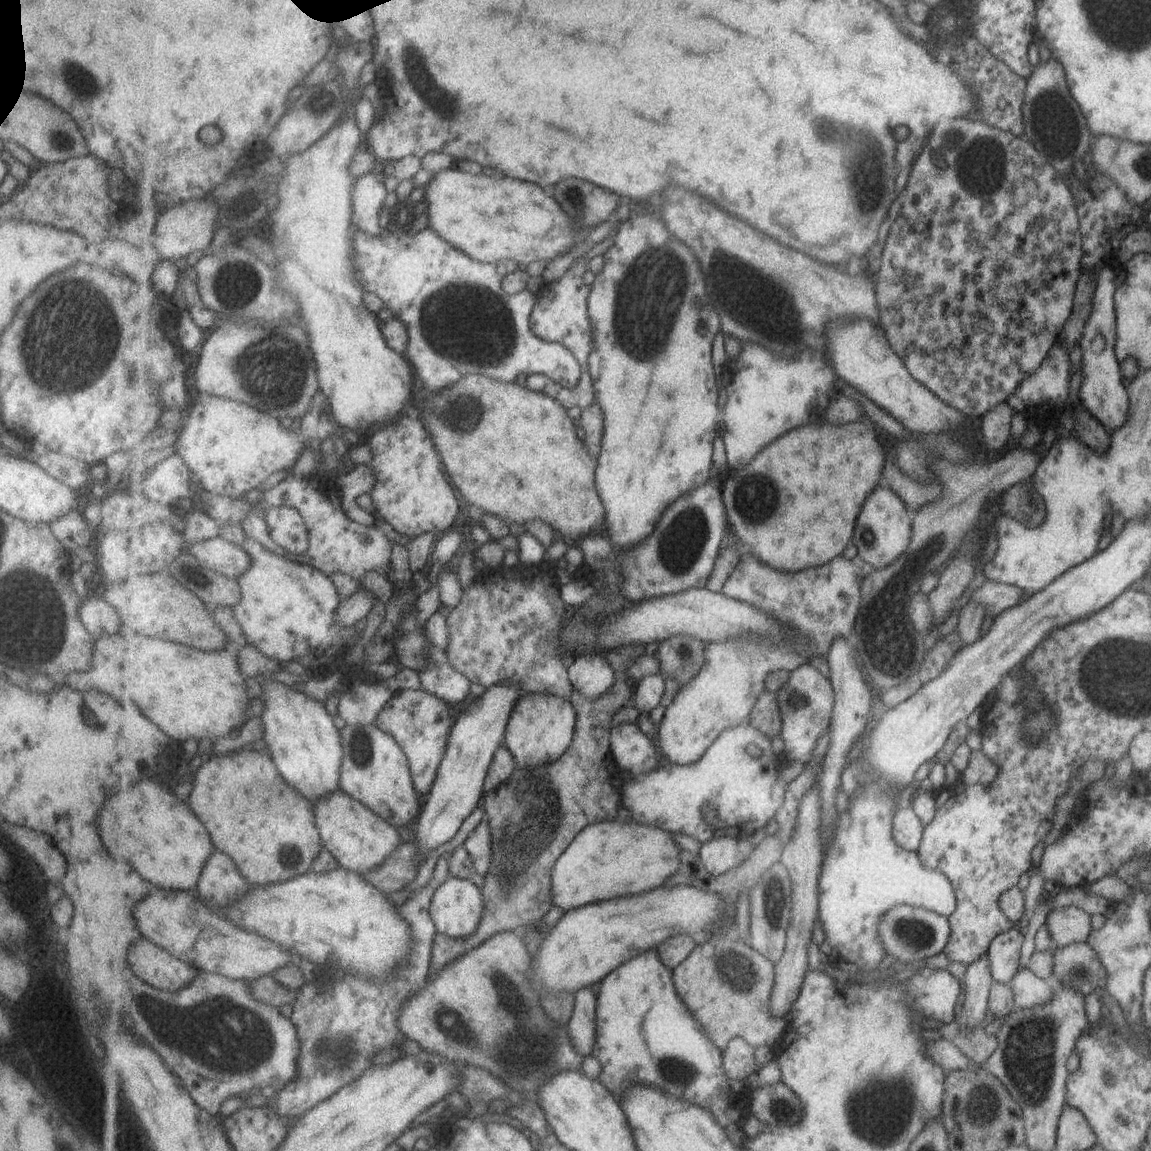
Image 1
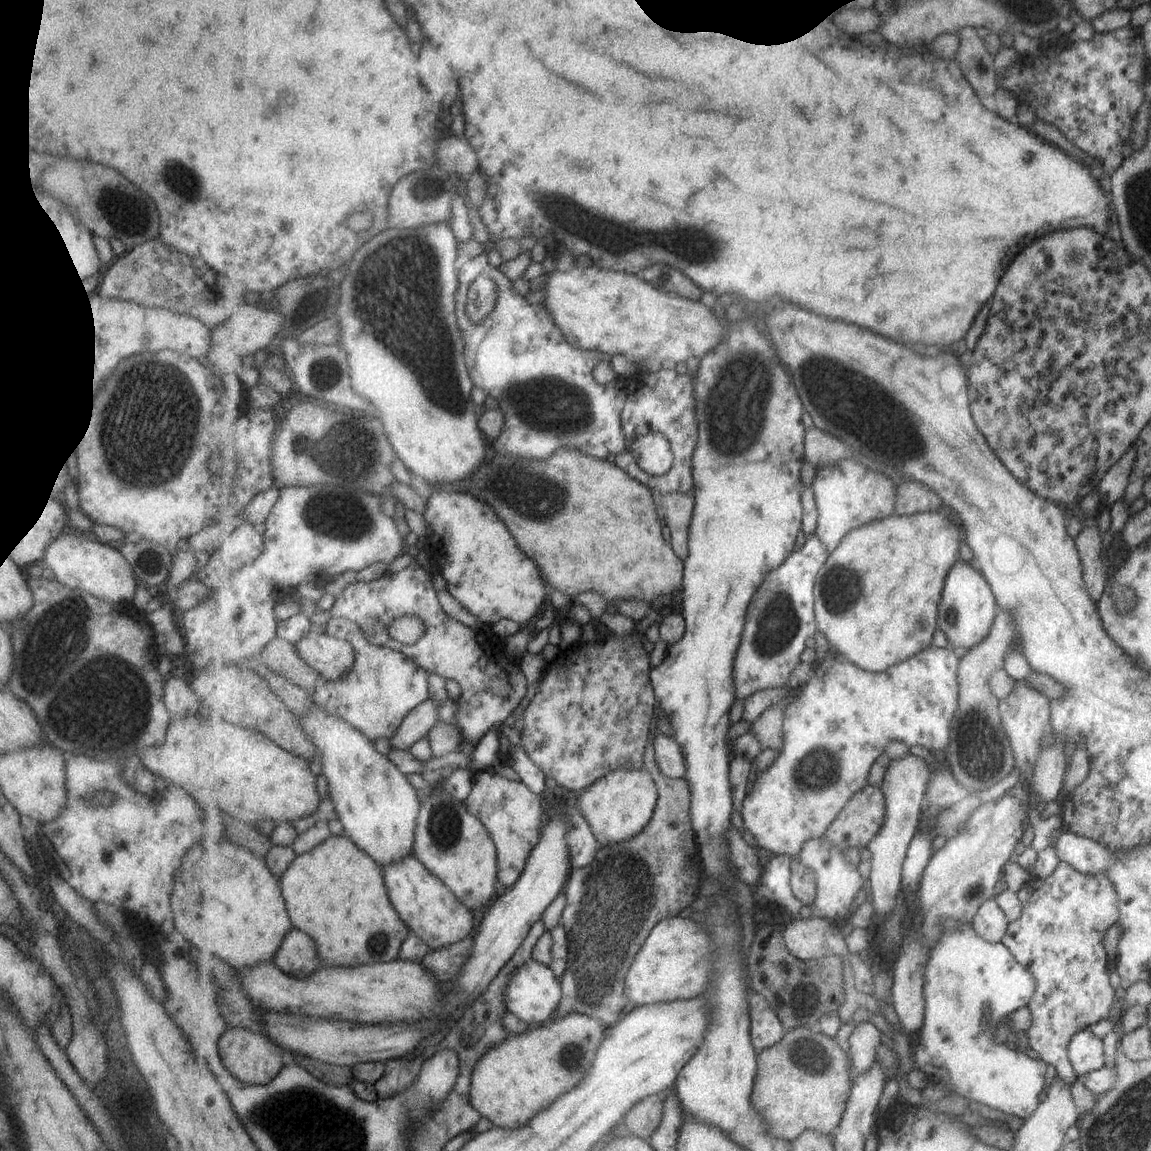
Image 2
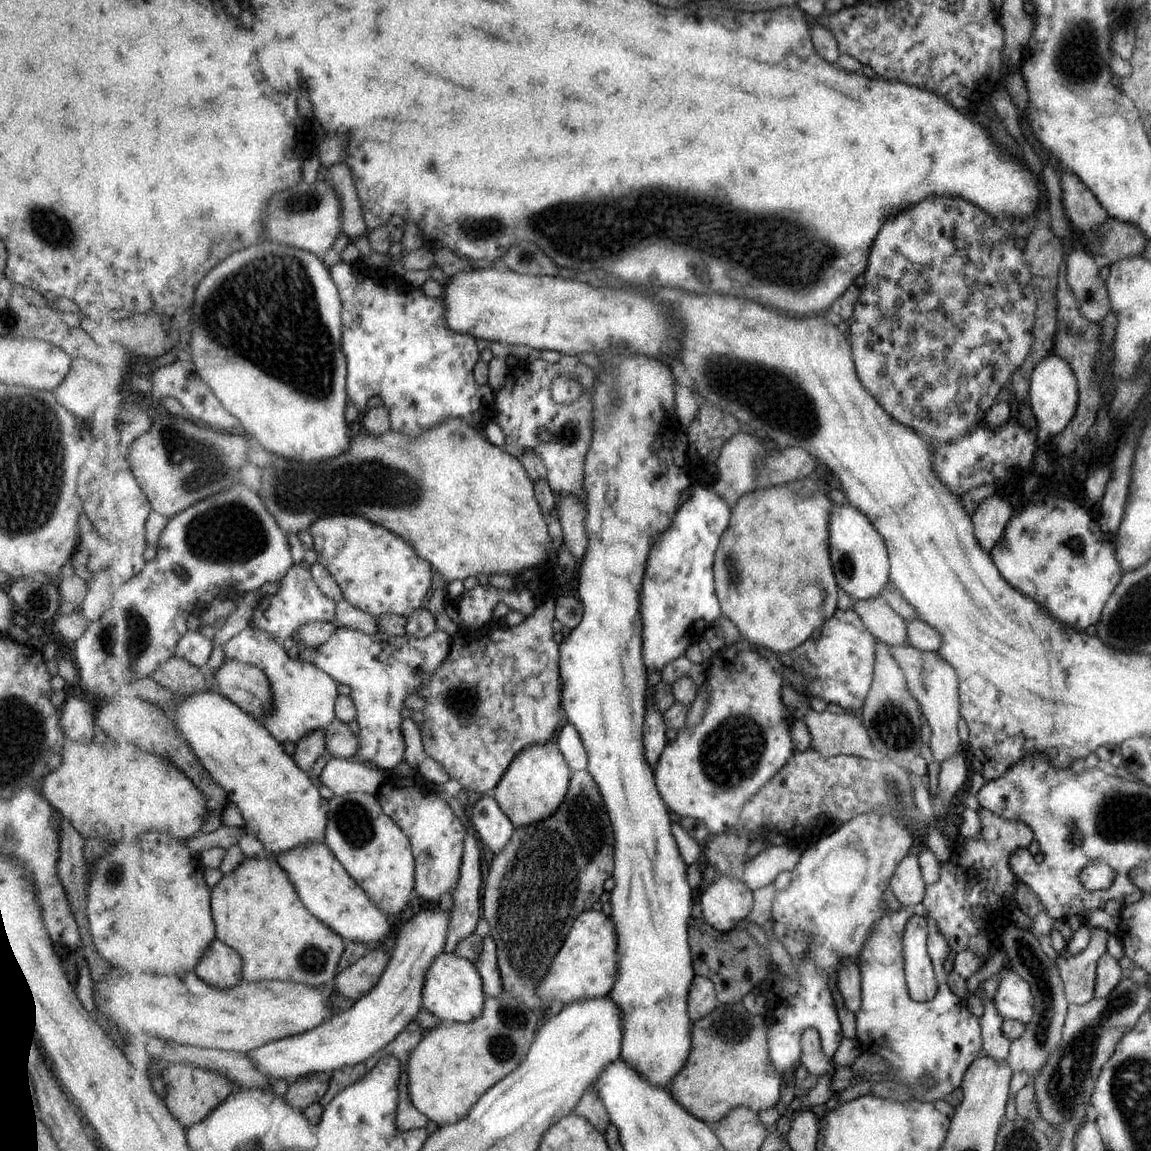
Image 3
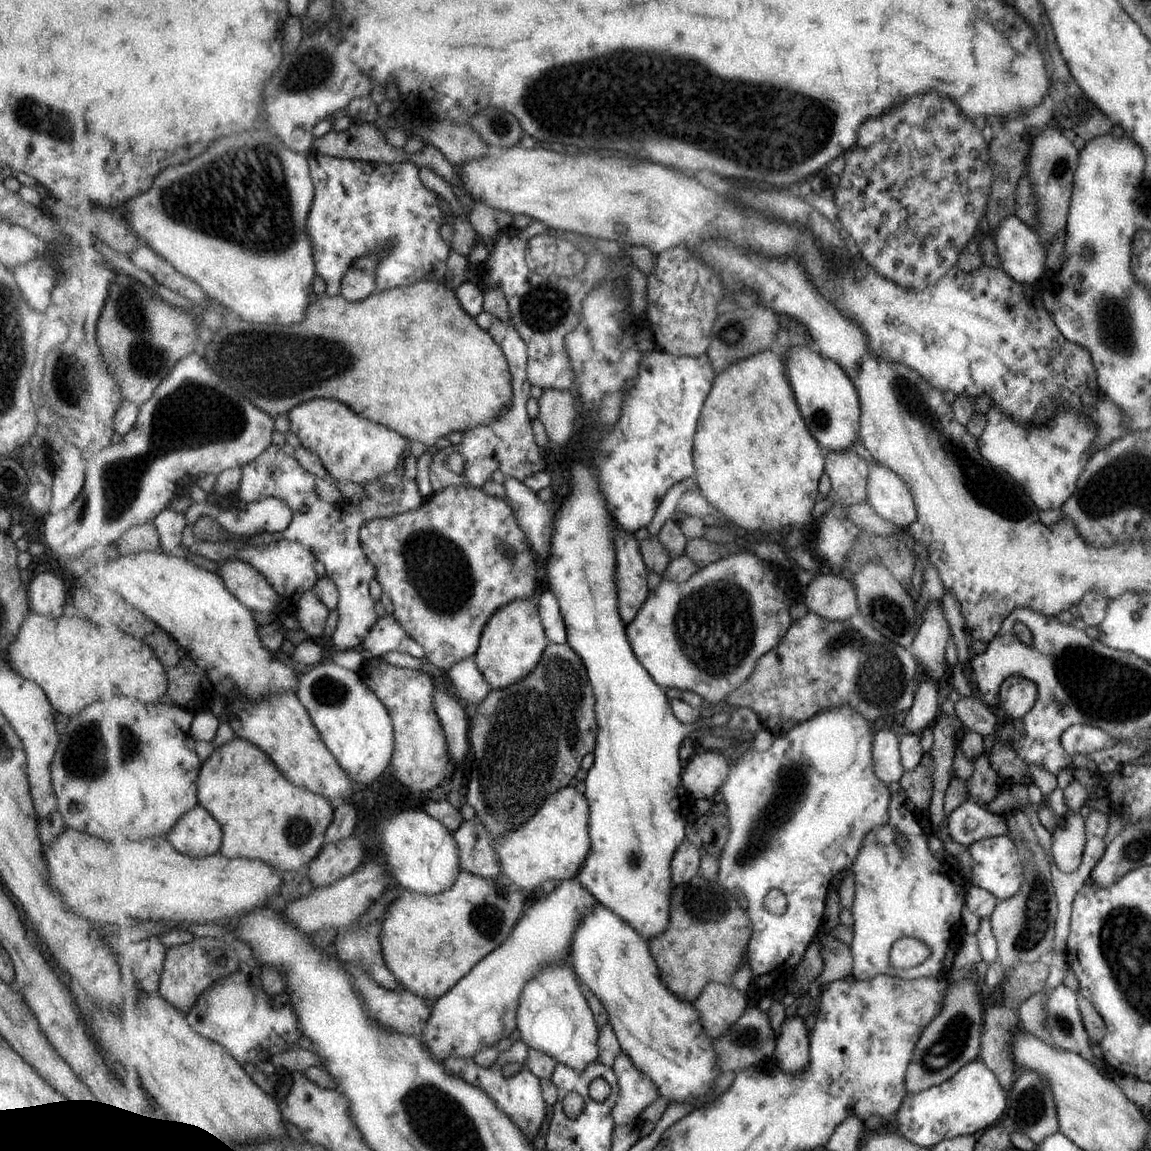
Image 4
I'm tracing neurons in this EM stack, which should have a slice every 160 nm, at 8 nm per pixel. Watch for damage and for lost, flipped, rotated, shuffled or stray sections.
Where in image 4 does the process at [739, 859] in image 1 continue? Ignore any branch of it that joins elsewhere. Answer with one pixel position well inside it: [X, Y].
[707, 773]

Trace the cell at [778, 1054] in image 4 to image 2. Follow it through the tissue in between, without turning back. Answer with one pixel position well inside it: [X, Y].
[860, 1122]

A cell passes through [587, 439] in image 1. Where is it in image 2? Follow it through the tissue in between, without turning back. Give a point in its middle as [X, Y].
[679, 509]

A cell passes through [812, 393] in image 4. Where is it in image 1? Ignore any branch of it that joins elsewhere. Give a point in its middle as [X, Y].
[884, 531]

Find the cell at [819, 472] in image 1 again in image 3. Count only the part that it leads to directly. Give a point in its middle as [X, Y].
[774, 577]

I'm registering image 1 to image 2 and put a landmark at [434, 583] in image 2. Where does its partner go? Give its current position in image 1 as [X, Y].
[347, 496]

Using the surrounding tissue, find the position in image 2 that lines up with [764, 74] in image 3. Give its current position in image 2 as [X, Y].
[915, 108]

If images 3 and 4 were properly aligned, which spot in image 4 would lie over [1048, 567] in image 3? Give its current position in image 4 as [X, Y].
[1028, 434]

